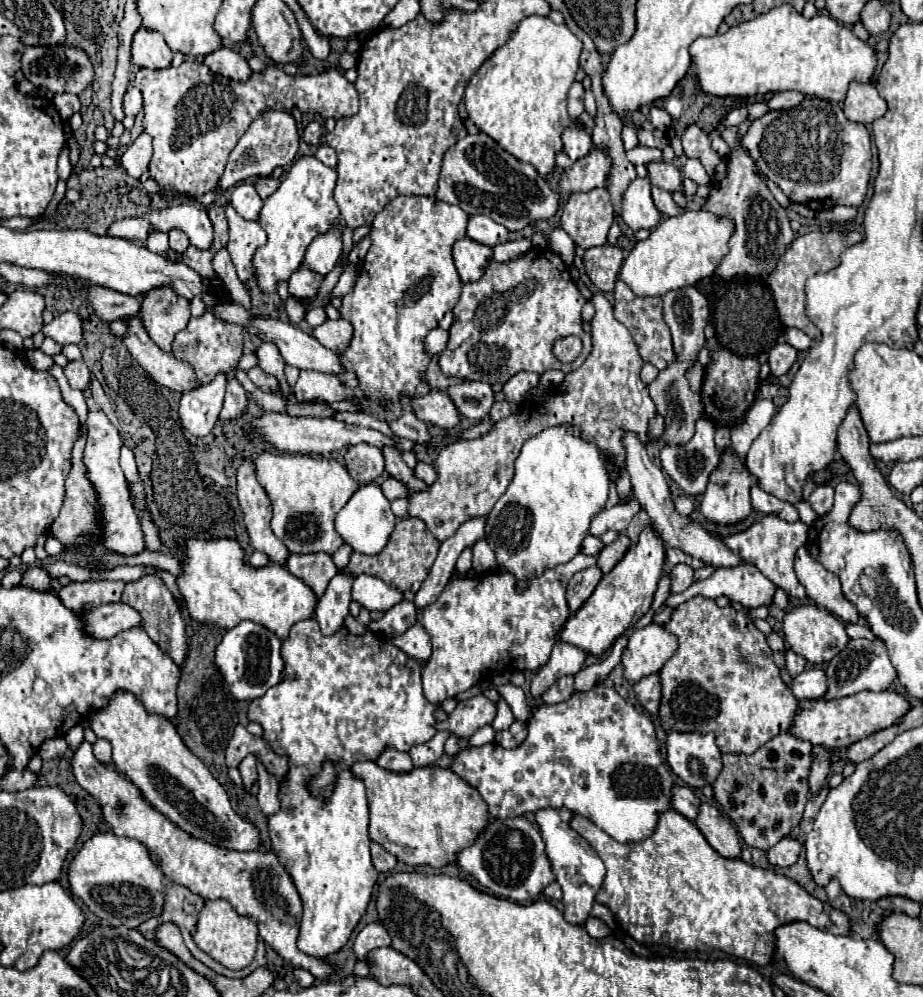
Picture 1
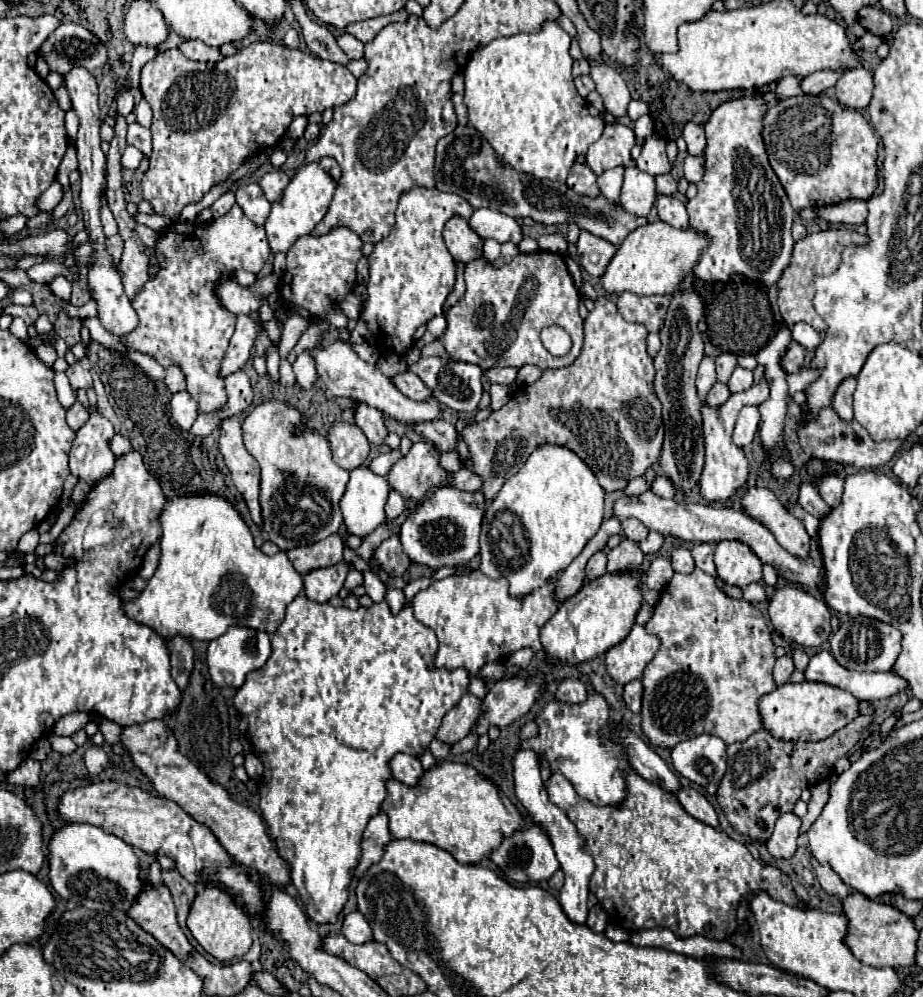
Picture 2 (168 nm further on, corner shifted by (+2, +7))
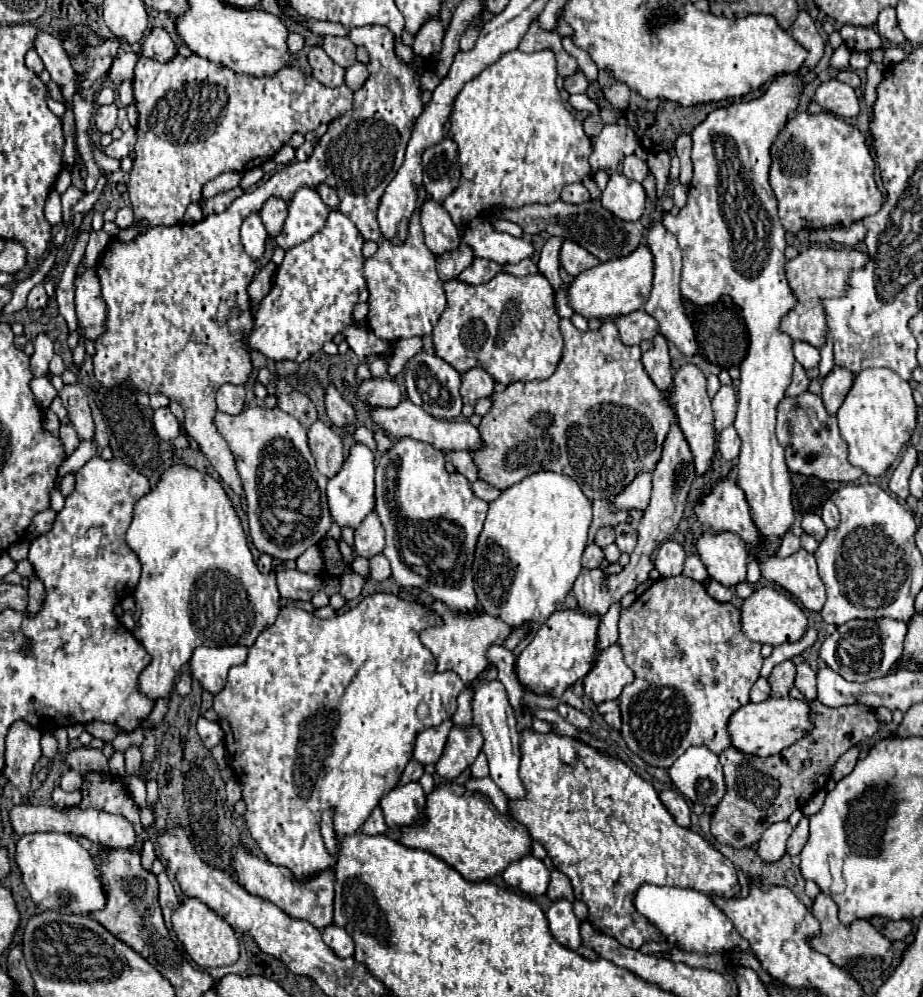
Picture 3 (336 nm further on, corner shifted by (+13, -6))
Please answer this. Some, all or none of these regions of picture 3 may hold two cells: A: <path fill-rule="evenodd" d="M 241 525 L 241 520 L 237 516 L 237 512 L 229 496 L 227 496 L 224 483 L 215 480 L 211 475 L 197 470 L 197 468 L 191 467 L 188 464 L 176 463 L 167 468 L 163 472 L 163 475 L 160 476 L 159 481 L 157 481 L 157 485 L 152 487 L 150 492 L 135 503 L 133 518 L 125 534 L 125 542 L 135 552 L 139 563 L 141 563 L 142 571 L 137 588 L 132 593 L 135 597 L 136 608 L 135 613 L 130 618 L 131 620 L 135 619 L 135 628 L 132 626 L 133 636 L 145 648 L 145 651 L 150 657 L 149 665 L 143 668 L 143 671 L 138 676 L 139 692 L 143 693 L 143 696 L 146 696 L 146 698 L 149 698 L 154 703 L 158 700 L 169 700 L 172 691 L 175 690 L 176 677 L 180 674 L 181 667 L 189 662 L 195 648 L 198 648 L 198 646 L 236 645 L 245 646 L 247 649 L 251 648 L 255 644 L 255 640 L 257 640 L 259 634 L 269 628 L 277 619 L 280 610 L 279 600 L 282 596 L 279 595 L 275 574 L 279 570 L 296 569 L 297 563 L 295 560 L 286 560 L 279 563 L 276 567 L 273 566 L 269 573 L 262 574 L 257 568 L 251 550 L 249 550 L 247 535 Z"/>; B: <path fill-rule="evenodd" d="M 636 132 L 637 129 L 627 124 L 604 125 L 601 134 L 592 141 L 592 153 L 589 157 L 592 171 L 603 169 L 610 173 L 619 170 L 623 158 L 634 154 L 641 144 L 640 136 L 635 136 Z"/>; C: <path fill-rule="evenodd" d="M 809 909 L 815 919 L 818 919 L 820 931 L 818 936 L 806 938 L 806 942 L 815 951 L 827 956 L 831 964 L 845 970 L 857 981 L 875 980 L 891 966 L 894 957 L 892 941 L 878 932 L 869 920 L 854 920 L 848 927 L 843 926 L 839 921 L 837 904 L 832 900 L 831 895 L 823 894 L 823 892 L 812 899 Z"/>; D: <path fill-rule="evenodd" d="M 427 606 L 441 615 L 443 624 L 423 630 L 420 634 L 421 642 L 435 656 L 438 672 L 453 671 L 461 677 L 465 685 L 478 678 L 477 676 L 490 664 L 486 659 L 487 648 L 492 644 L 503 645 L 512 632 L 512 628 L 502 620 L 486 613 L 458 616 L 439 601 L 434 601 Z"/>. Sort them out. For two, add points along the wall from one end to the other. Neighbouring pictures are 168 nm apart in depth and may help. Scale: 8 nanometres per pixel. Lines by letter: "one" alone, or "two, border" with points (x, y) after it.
A: one
B: one
C: one
D: one

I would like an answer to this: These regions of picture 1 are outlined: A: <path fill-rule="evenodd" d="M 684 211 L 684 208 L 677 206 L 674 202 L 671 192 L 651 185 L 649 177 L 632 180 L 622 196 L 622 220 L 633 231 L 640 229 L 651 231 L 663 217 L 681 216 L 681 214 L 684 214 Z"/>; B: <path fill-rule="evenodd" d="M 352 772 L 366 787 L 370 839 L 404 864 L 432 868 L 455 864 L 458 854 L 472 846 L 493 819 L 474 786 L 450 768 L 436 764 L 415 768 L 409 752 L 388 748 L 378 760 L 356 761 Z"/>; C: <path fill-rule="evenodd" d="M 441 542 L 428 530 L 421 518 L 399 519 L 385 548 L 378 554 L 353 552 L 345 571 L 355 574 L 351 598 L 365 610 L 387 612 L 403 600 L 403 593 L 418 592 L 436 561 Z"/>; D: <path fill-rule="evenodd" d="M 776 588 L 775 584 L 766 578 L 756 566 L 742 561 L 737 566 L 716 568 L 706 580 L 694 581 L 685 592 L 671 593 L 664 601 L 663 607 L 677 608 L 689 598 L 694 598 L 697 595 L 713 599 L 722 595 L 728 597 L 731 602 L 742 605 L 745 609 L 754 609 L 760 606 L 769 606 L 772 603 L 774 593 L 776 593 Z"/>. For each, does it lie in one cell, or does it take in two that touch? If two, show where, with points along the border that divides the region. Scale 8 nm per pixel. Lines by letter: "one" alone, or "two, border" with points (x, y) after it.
A: two, border (651, 185), (650, 193), (653, 204), (663, 216)
B: two, border (375, 760), (381, 767), (398, 773), (410, 771), (414, 768)
C: two, border (355, 576), (360, 573), (375, 575), (402, 593)
D: one

